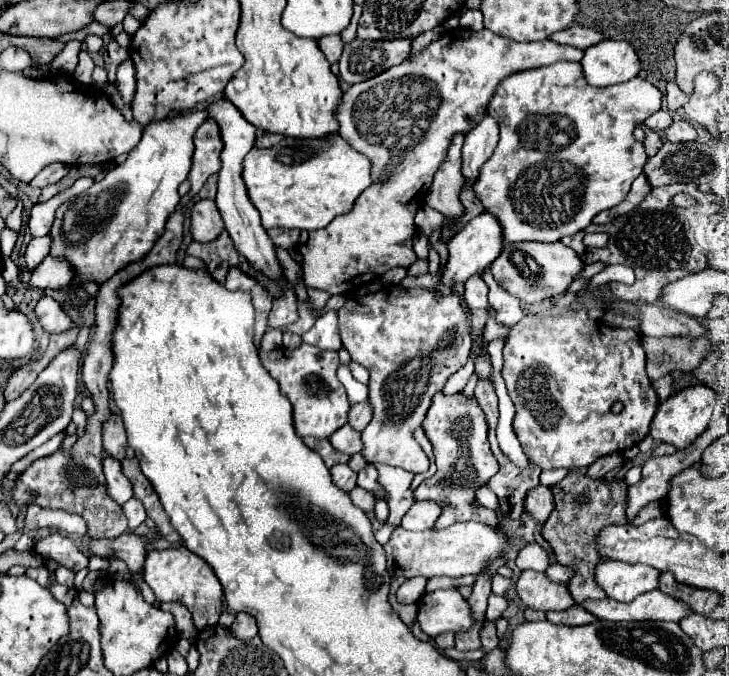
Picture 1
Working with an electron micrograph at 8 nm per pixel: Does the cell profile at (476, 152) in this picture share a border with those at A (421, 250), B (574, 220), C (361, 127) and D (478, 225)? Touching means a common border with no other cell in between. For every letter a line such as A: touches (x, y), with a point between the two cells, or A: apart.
A: apart
B: touches (494, 149)
C: touches (476, 125)
D: apart

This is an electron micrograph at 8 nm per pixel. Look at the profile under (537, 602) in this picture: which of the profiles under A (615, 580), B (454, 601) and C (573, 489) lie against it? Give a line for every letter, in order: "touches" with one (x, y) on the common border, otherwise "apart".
A: apart
B: apart
C: touches (569, 594)

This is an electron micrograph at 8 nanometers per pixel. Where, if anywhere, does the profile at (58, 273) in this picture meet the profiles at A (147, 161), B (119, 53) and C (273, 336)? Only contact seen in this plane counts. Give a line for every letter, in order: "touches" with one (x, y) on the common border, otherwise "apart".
A: touches (66, 264)
B: apart
C: apart

